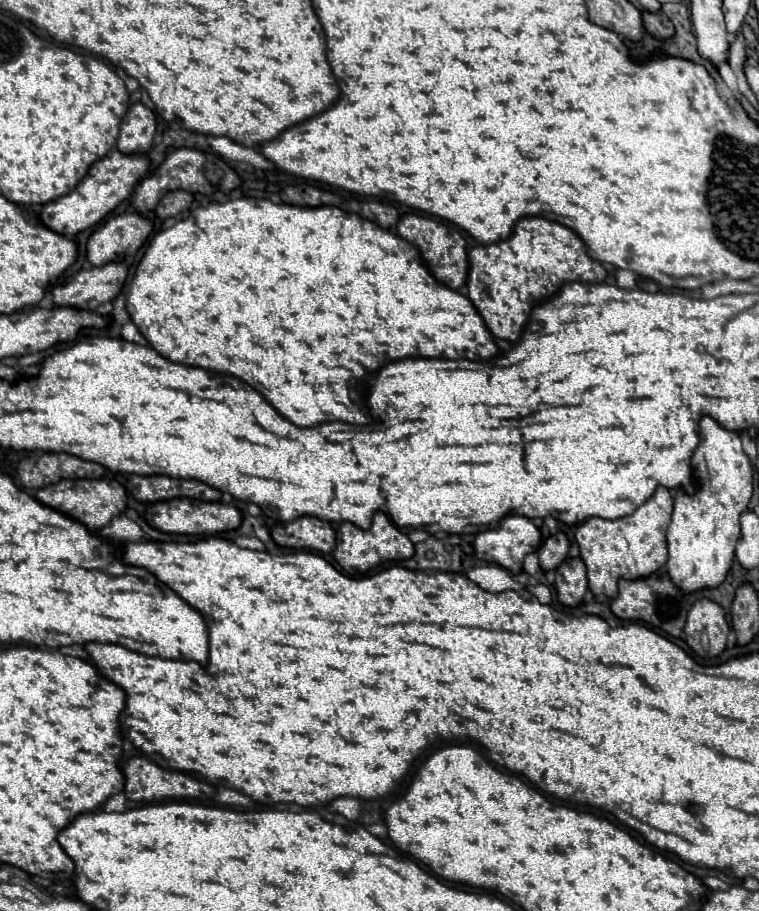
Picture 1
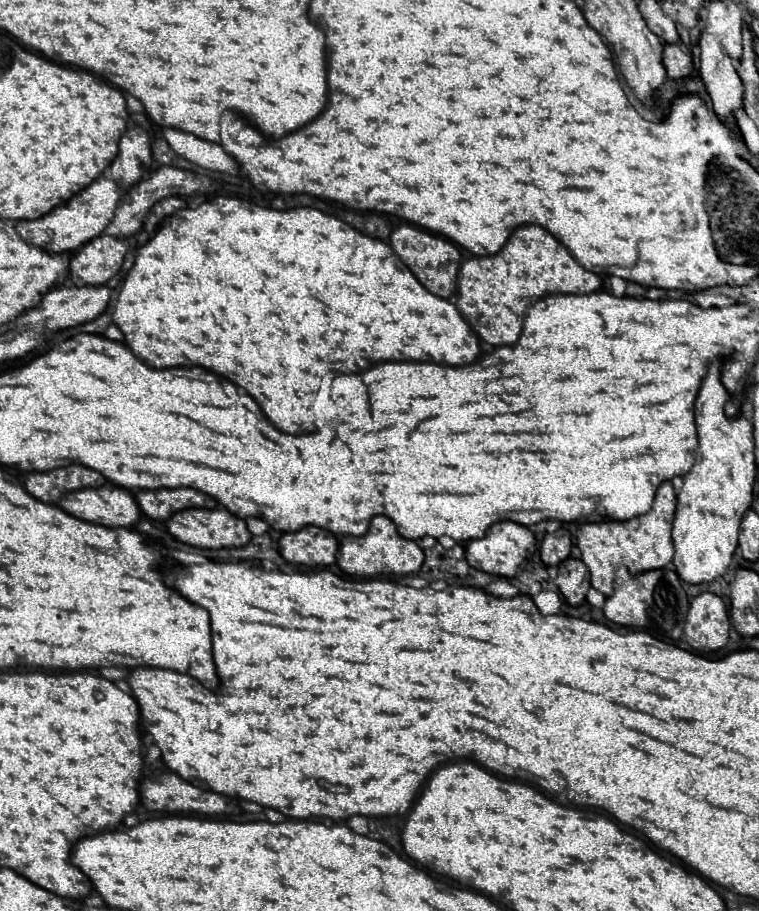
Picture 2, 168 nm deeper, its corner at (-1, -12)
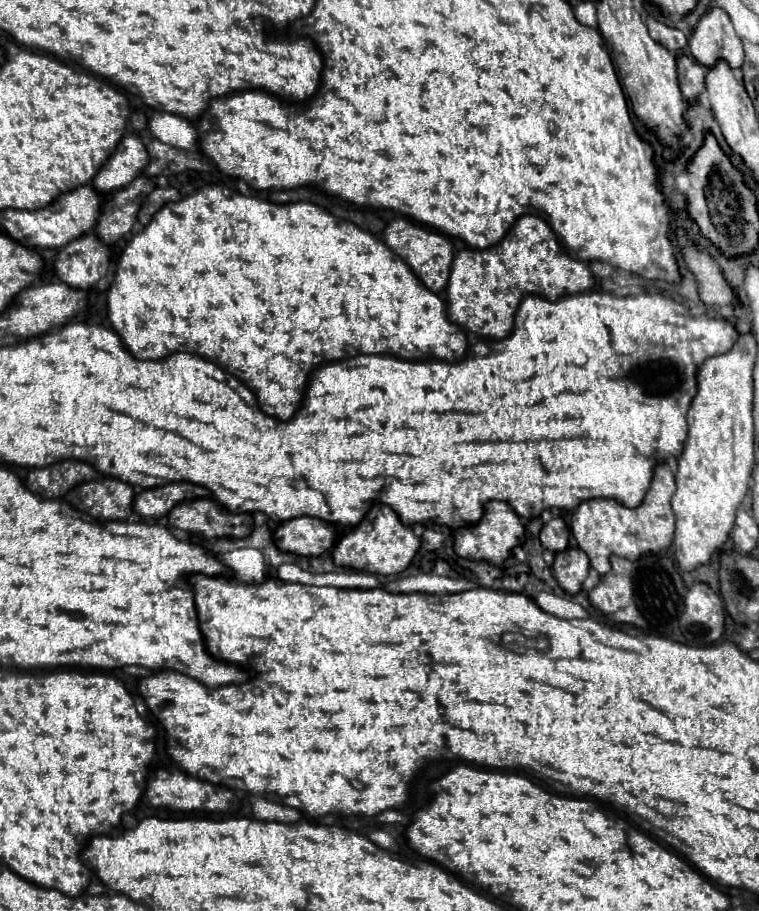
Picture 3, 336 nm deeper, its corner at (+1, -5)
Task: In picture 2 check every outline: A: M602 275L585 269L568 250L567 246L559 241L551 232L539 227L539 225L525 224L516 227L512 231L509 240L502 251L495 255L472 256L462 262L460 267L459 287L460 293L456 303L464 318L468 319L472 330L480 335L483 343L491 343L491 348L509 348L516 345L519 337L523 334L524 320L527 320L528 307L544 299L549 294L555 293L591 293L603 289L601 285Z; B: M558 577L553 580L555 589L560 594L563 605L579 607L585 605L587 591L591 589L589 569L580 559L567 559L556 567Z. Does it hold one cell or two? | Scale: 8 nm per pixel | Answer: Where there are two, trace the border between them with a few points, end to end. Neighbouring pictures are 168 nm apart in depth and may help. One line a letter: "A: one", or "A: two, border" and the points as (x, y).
A: one
B: one

